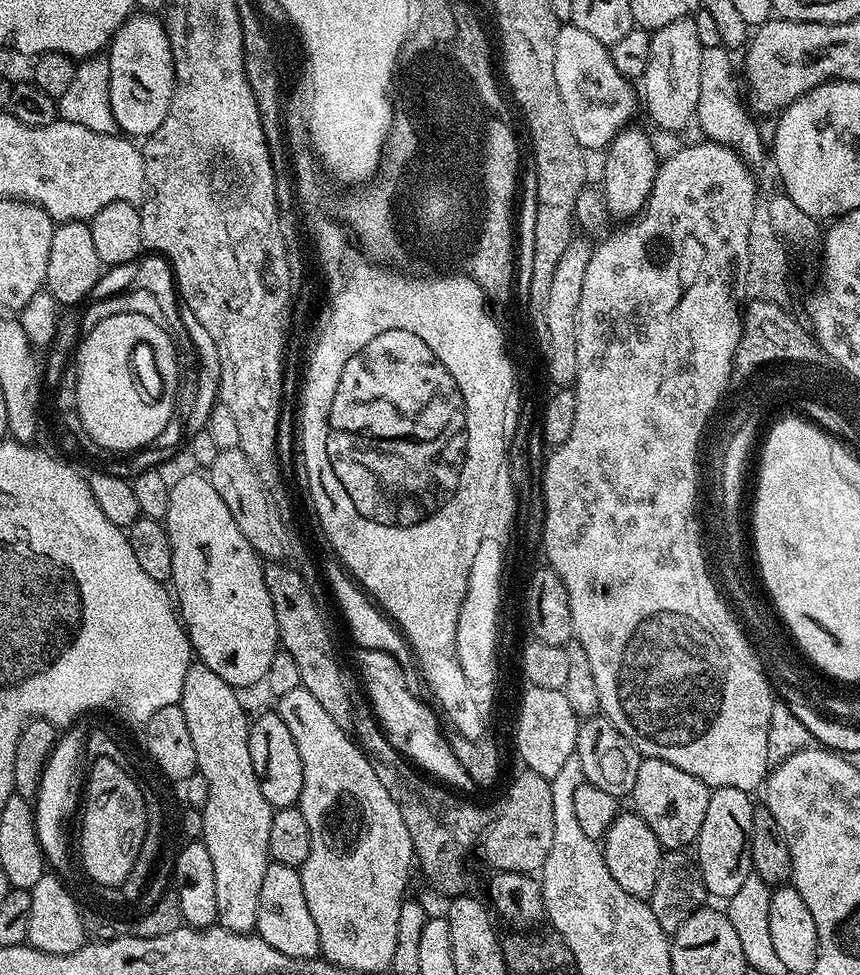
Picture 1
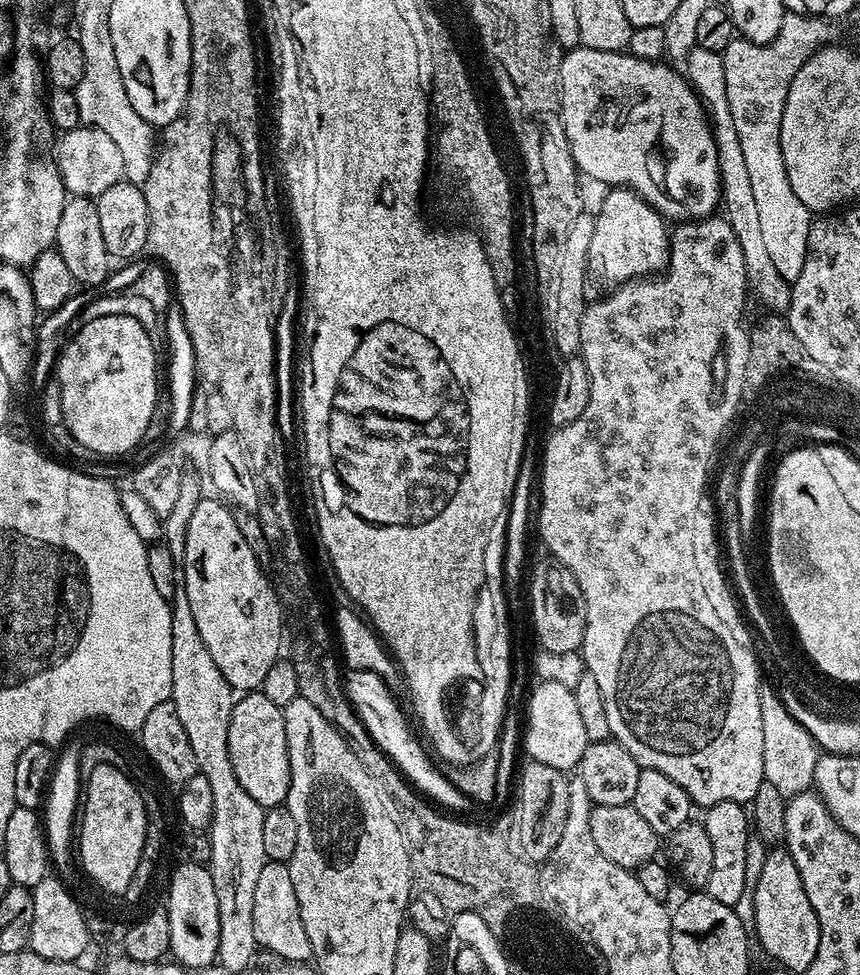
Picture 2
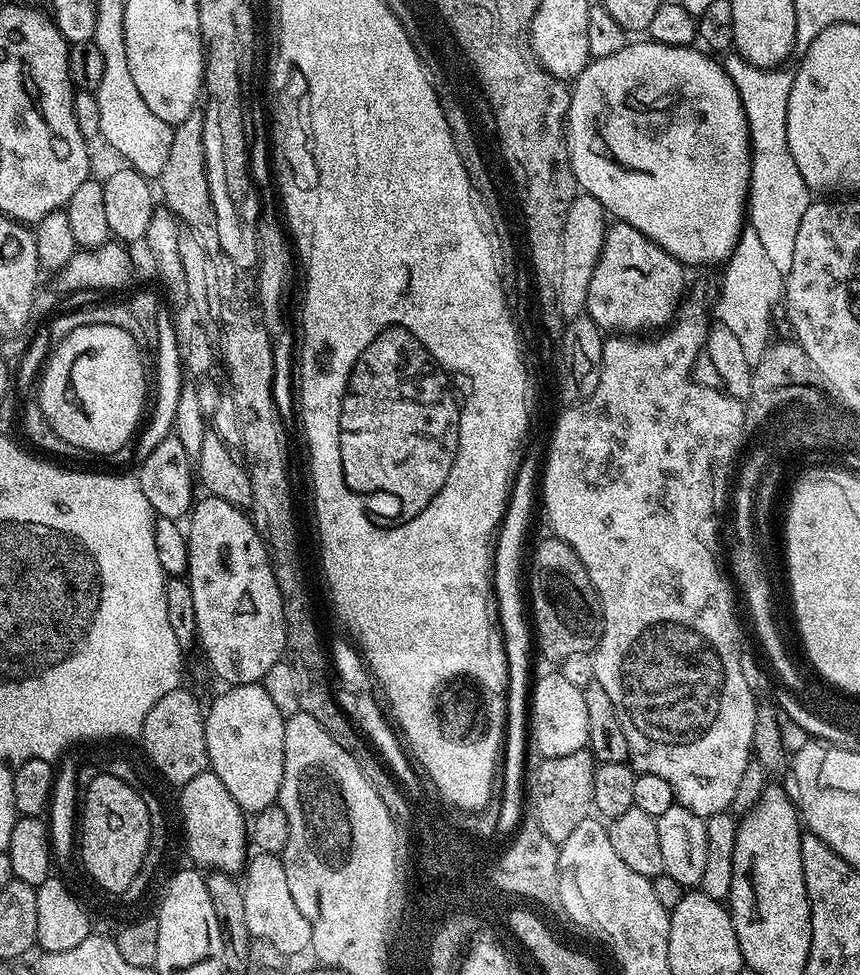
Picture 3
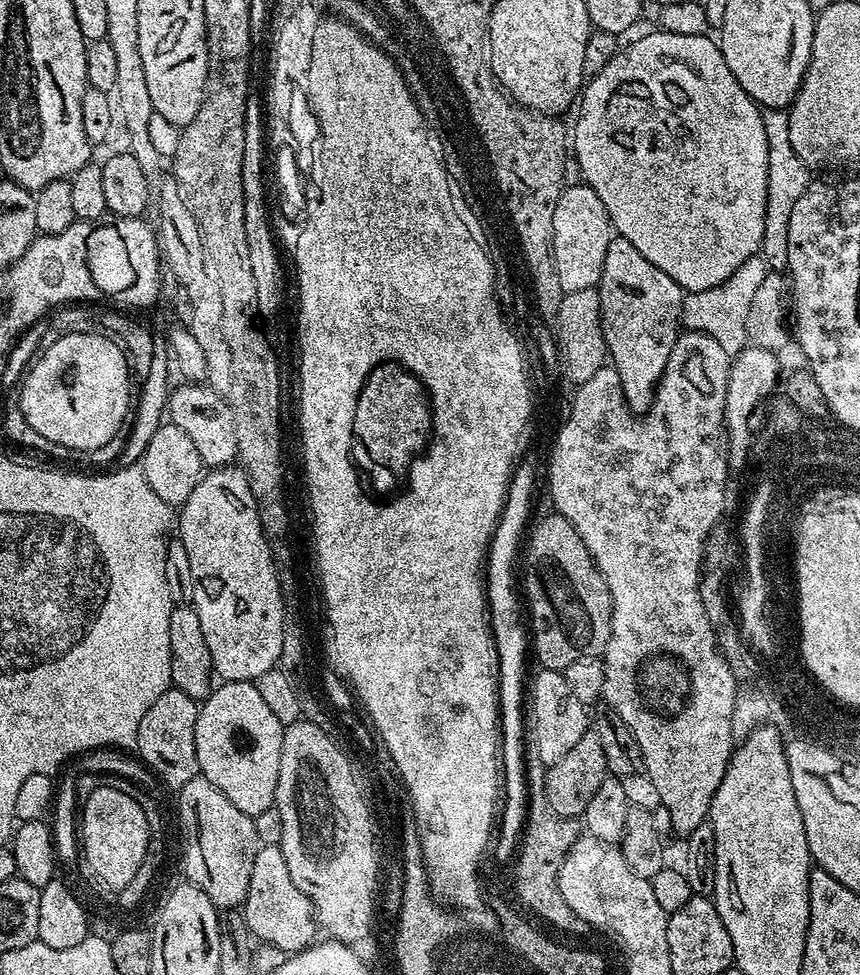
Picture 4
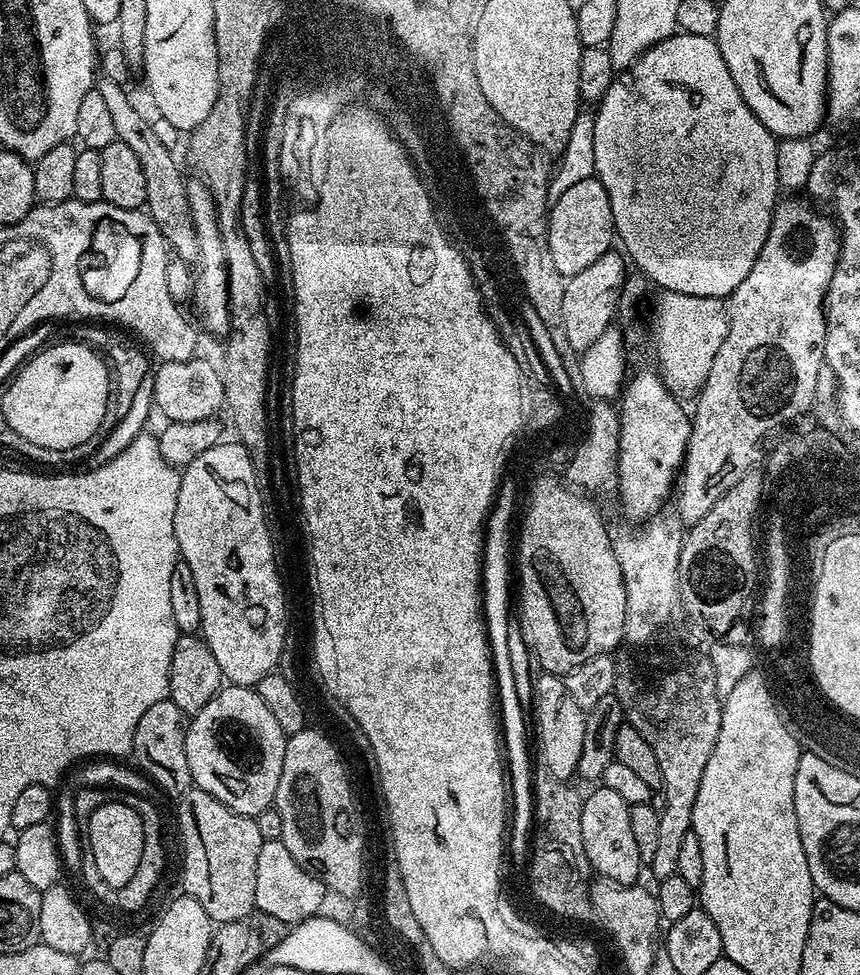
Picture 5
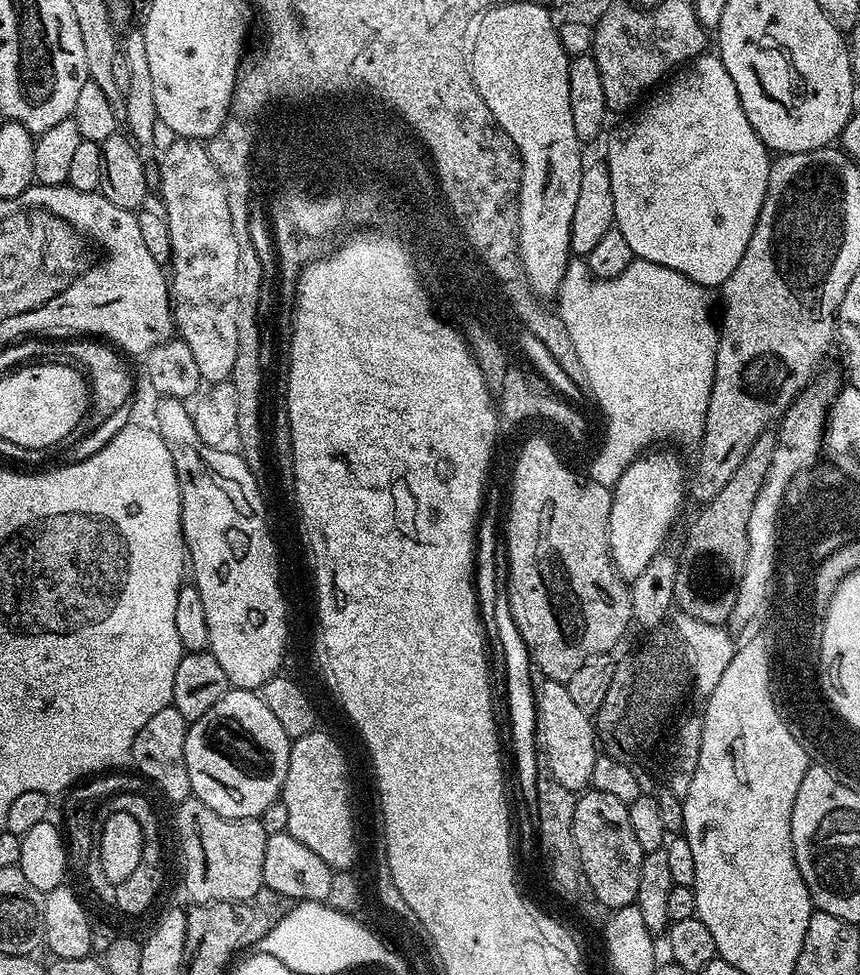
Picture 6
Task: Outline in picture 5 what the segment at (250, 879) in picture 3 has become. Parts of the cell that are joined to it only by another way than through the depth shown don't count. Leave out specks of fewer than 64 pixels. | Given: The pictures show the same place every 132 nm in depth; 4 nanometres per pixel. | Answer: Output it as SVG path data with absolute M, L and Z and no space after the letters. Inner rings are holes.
M265 840L262 850L258 850L258 883L254 886L256 908L263 914L282 918L289 926L317 915L325 894L324 883L315 872L301 866L286 850L283 840Z

